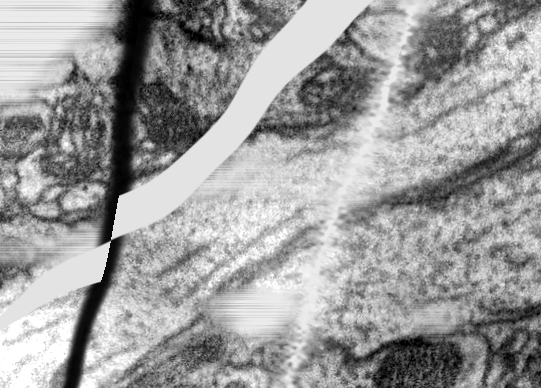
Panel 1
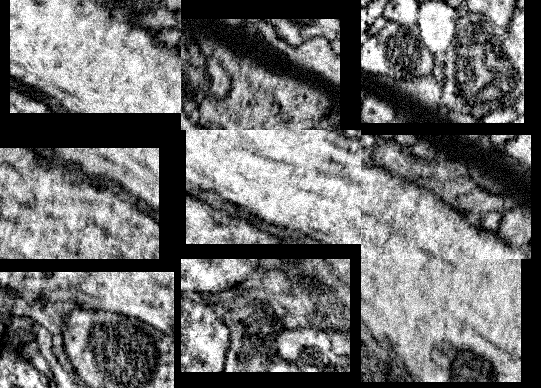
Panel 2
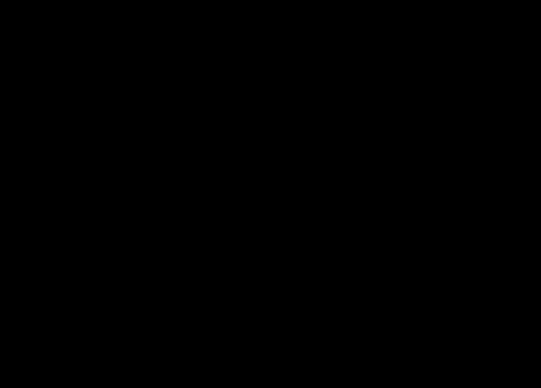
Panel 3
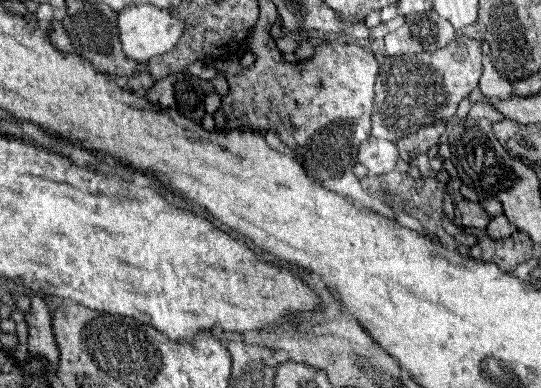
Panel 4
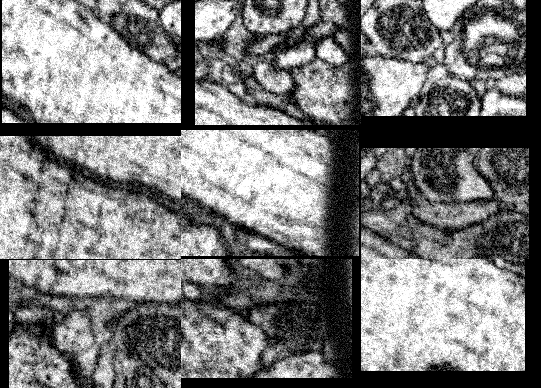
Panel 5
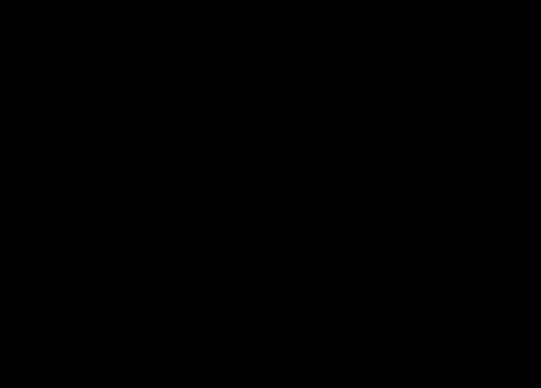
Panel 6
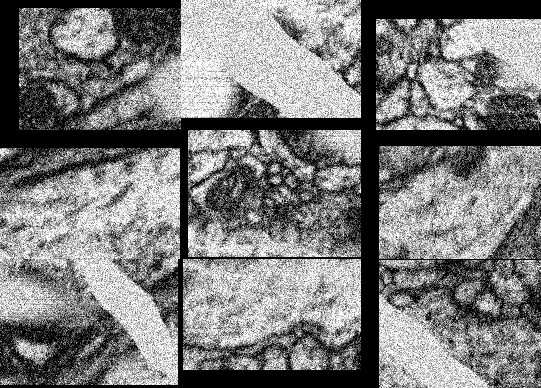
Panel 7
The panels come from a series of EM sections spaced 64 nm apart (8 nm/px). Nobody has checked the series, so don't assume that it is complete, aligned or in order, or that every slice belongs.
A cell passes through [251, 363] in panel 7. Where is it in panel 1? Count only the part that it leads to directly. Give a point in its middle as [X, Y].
[237, 385]

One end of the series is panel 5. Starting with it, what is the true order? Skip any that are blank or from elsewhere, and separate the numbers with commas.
5, 2, 1, 4, 7

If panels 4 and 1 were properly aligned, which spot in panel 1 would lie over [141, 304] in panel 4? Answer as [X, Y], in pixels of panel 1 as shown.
[397, 328]

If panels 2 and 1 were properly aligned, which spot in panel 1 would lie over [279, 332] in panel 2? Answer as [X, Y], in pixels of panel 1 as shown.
[262, 366]

